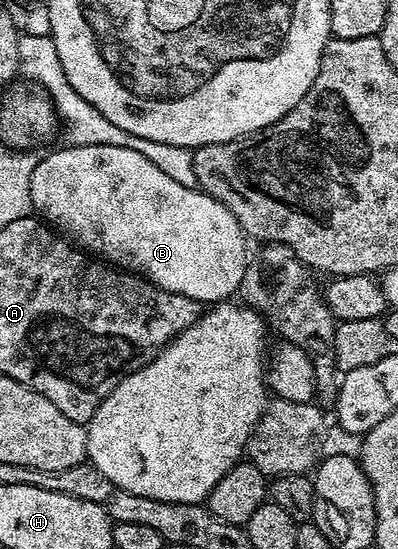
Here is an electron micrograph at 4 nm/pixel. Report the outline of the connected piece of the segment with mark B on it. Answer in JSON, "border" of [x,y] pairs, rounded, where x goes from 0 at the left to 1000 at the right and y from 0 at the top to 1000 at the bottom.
{"border":[[[183,264],[163,270],[146,273],[143,279],[126,281],[123,286],[103,284],[75,324],[80,379],[123,412],[138,413],[163,434],[188,441],[204,455],[219,457],[231,464],[249,464],[264,477],[279,479],[304,492],[329,494],[334,499],[379,512],[399,526],[415,526],[447,537],[467,537],[477,545],[505,552],[570,550],[580,543],[573,539],[580,534],[585,539],[601,528],[608,515],[608,501],[623,485],[628,454],[613,448],[618,426],[606,417],[598,399],[558,368],[538,364],[528,353],[505,348],[500,342],[457,341],[455,335],[427,326],[427,321],[417,319],[415,313],[387,304],[387,299],[377,297],[364,282],[322,273],[317,268]]]}

